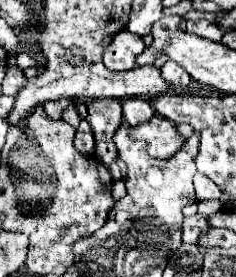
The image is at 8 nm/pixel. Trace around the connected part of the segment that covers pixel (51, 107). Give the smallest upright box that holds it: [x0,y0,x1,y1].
[44,99,72,119]

